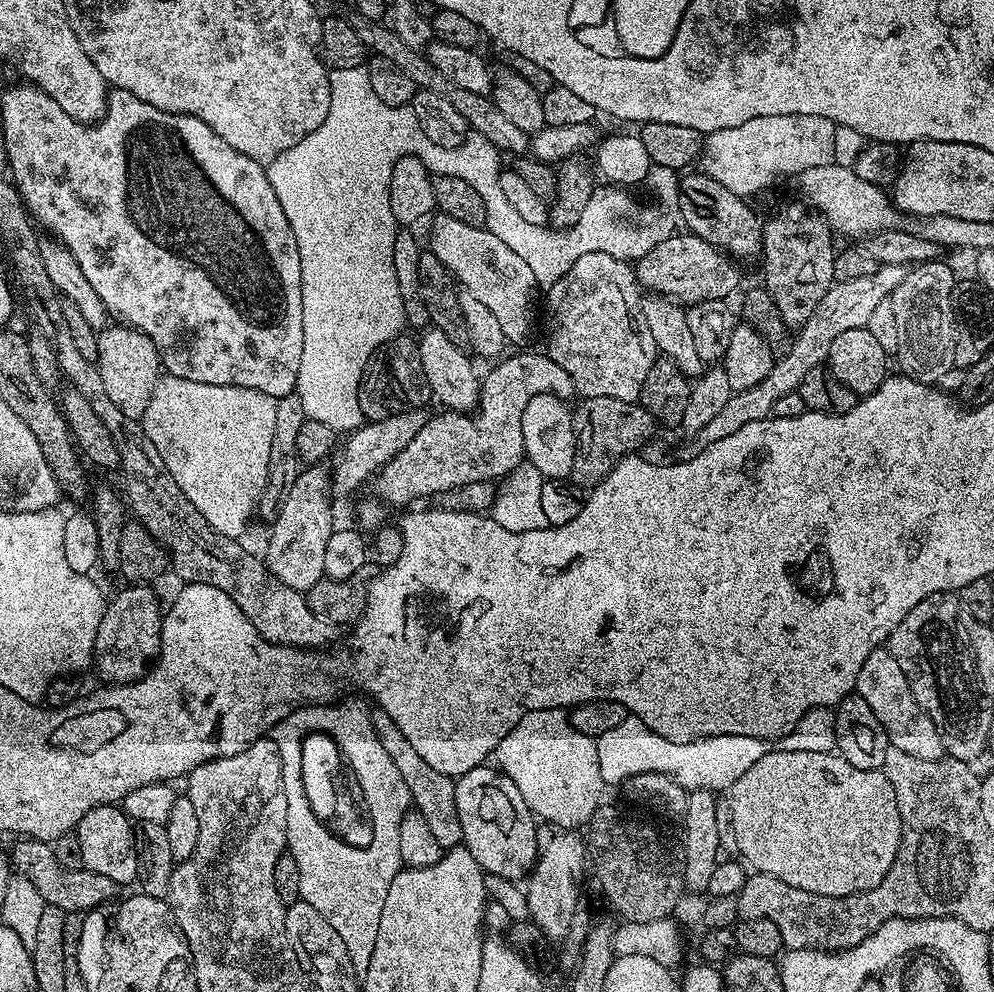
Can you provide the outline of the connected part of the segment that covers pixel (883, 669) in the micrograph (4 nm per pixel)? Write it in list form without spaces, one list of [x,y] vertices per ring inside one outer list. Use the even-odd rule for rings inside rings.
[[[887,647],[874,649],[870,658],[862,662],[854,692],[855,695],[866,698],[870,710],[874,710],[874,718],[882,722],[882,730],[886,730],[891,747],[923,760],[938,760],[945,755],[944,743],[934,722],[914,698],[910,682],[906,674],[902,674],[902,666],[898,666],[898,658],[894,658],[894,654]]]

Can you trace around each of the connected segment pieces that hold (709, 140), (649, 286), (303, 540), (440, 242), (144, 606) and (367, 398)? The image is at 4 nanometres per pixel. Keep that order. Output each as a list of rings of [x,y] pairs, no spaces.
[[[774,114],[766,118],[750,118],[742,126],[714,130],[704,137],[704,151],[699,167],[704,175],[722,182],[726,190],[745,198],[753,198],[768,188],[779,176],[799,177],[814,166],[834,161],[834,130],[836,125],[826,118],[810,114]]]
[[[691,234],[665,235],[642,259],[635,261],[636,279],[641,289],[658,296],[668,296],[681,306],[707,300],[728,300],[740,284],[737,261],[702,238]]]
[[[308,466],[297,475],[269,527],[265,567],[287,588],[303,593],[325,577],[326,547],[330,534],[336,529],[332,516],[334,500],[330,495],[330,476],[324,470],[320,466]]]
[[[440,213],[433,217],[431,224],[430,250],[451,270],[466,292],[489,307],[507,343],[514,343],[518,348],[529,345],[526,343],[533,338],[538,326],[536,294],[540,291],[530,266],[485,227],[469,226]]]
[[[127,585],[107,601],[92,651],[93,669],[96,668],[103,683],[119,686],[140,680],[157,659],[163,611],[153,590],[151,585]]]
[[[397,334],[385,340],[375,349],[358,386],[358,406],[362,406],[365,421],[371,422],[390,418],[399,412],[409,412],[411,408],[423,409],[430,400],[428,383],[422,374],[422,362],[418,358],[416,340],[413,337]]]

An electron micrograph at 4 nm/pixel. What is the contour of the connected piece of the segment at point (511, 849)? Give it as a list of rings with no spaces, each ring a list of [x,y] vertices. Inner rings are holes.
[[[481,766],[462,774],[456,780],[456,793],[454,802],[458,810],[458,822],[462,822],[462,834],[464,835],[463,847],[474,854],[474,862],[489,877],[497,876],[500,880],[523,881],[536,864],[538,855],[538,840],[536,844],[537,817],[526,806],[522,794],[518,794],[518,786],[510,782],[510,778],[495,767]]]

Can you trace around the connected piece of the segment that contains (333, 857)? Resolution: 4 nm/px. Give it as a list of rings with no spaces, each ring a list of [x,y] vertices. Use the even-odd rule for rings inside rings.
[[[301,706],[288,713],[279,724],[276,725],[272,739],[278,746],[279,761],[282,762],[282,784],[283,793],[286,794],[286,838],[288,839],[286,848],[290,855],[294,858],[294,862],[298,865],[300,871],[300,899],[310,902],[310,906],[314,906],[314,910],[318,910],[318,914],[322,914],[322,918],[326,918],[326,922],[330,922],[330,926],[334,926],[334,930],[338,930],[338,938],[342,938],[342,946],[346,946],[346,954],[350,958],[352,963],[353,973],[362,974],[366,970],[366,966],[370,966],[370,958],[374,954],[374,941],[378,939],[378,918],[382,918],[382,902],[386,902],[386,890],[390,886],[390,882],[394,877],[398,869],[401,867],[400,855],[398,854],[398,830],[400,829],[400,823],[402,818],[410,811],[410,805],[412,804],[412,795],[410,790],[406,786],[406,782],[402,782],[402,774],[398,774],[398,766],[394,766],[394,761],[390,759],[390,754],[386,754],[386,746],[382,746],[382,742],[376,736],[376,731],[372,725],[371,715],[366,711],[363,712],[360,708],[328,708],[332,706]],[[314,730],[322,730],[324,734],[332,736],[337,740],[342,751],[347,758],[351,761],[353,766],[353,774],[357,776],[357,787],[363,794],[365,794],[365,805],[370,806],[372,809],[372,816],[376,824],[376,841],[371,851],[364,853],[362,851],[352,851],[352,848],[346,848],[343,844],[337,843],[336,840],[329,839],[328,835],[325,835],[324,830],[319,828],[316,824],[316,820],[313,819],[311,812],[308,811],[308,804],[305,804],[305,795],[301,791],[301,783],[298,782],[298,754],[301,750],[301,739],[303,736]]]

